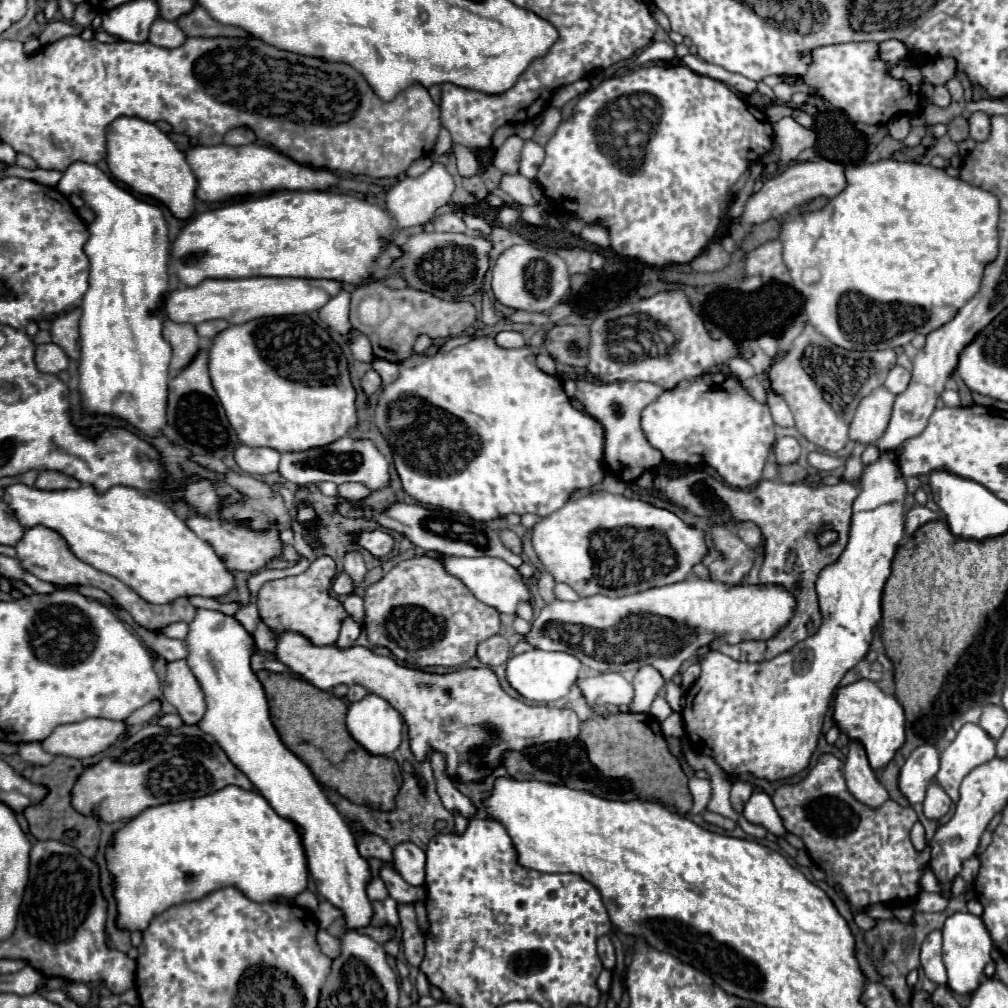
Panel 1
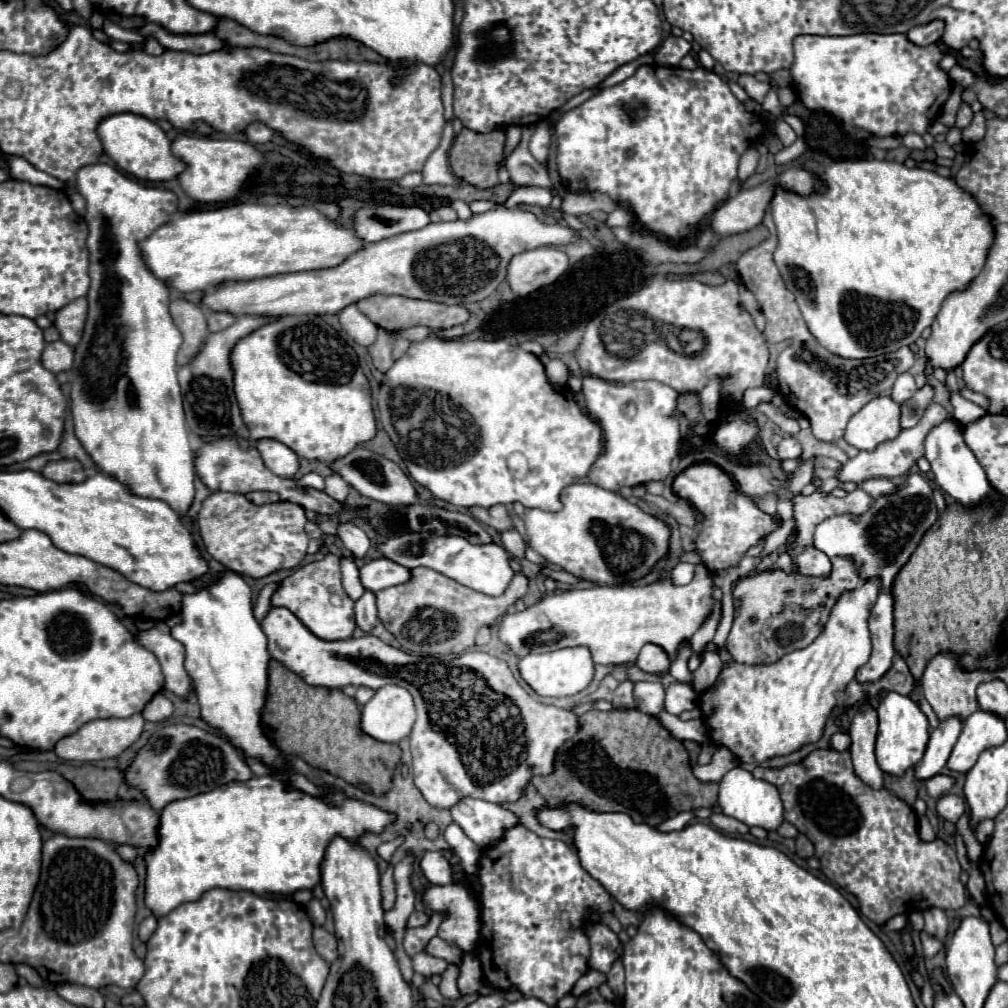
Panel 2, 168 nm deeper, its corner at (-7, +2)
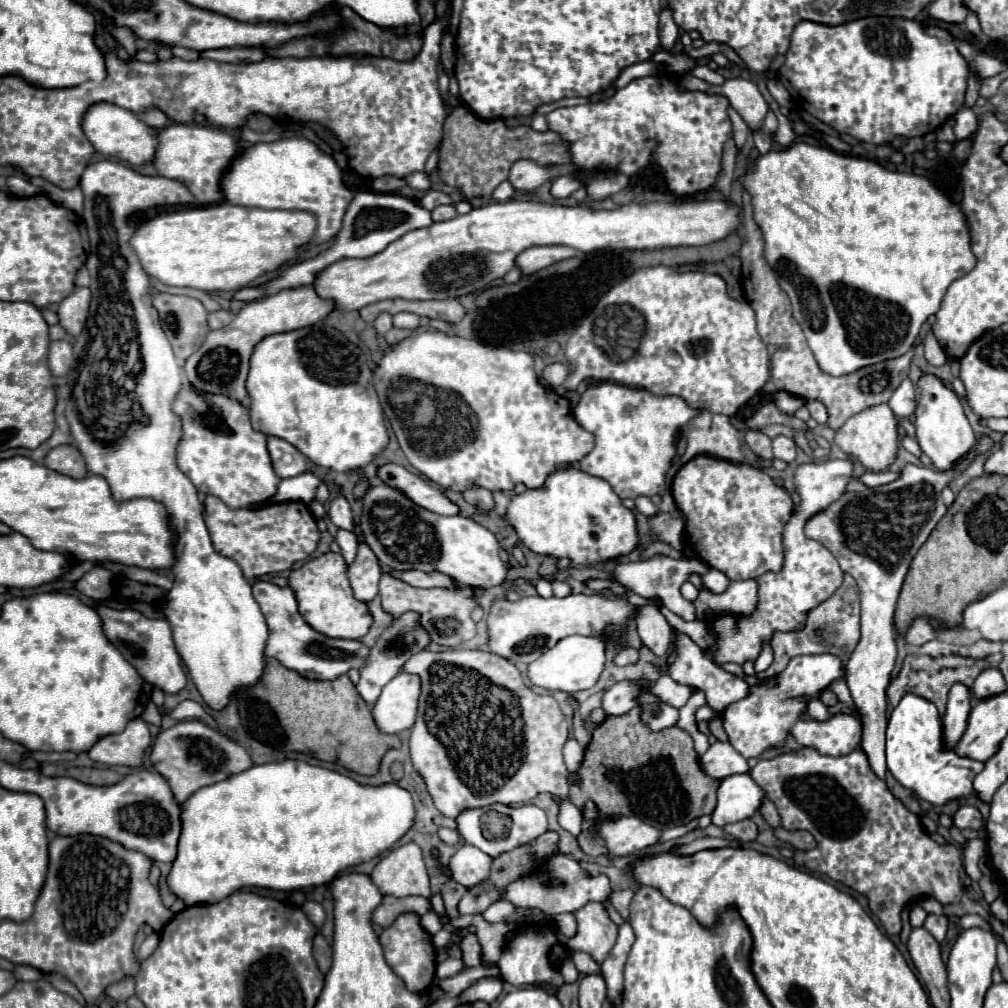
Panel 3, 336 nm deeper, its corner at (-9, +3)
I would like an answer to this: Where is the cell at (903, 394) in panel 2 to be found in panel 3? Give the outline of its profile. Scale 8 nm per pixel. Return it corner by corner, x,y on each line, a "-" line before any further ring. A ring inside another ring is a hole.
905,379
895,389
895,393
889,399
889,407
897,417
909,417
915,411
915,407
917,407
917,403
915,403
915,385
909,379

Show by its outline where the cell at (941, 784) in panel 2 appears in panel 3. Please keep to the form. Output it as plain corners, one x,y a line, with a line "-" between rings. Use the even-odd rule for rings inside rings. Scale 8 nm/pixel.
907,693
899,701
887,723
887,769
903,787
913,789
933,805
945,805
951,799
973,795
973,777
983,769
983,763
961,759
953,751
943,751
941,731
937,707
913,693

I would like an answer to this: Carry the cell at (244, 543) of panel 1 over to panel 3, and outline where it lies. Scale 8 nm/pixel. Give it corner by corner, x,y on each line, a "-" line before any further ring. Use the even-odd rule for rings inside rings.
207,495
203,517
215,551
233,559
247,579
291,569
293,563
307,559
319,541
317,523
301,501
271,503
259,509
231,509
215,495

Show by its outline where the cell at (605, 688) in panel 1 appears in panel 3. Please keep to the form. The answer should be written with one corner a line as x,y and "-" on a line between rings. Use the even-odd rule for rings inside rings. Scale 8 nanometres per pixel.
663,675
659,677
651,687
649,691
659,697
661,701
665,701
667,705
671,707
683,707
687,703
687,699
691,697
693,689
691,687
681,687
679,683
673,683
673,679
669,679
669,675

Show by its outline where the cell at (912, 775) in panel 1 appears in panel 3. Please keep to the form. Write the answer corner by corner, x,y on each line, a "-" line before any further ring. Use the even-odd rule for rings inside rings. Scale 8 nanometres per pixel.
953,685
949,691
947,711
943,715
943,749
957,745
965,733
965,723
971,711
971,691
965,685

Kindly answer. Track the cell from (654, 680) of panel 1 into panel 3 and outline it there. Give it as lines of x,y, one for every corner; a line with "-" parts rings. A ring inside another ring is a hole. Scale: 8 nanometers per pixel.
655,605
641,607
637,611
635,623
637,623
637,633
641,637
641,643
649,647
657,657
663,657
673,641
675,631
659,613
659,609

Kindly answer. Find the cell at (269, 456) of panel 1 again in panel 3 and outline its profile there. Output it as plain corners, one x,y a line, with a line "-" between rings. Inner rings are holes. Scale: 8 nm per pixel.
269,437
267,439
267,451
271,455
273,469
281,479
297,477
307,469
305,455
301,455
291,443
287,443
279,437

